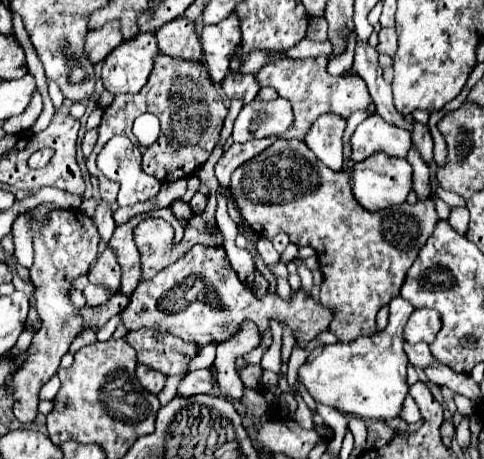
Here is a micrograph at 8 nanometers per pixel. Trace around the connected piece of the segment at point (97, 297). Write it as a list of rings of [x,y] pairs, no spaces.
[[[88,284],[86,288],[84,288],[84,296],[86,296],[86,300],[88,300],[88,304],[92,304],[92,306],[102,306],[102,304],[106,304],[114,294],[118,294],[120,290],[106,290],[104,286],[94,286],[94,284]]]

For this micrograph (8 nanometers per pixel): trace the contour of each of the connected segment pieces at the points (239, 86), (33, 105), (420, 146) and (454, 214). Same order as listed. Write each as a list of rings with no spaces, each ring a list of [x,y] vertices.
[[[228,70],[224,82],[222,82],[222,90],[230,100],[242,100],[242,104],[254,100],[256,92],[260,90],[256,78],[252,74],[240,74],[240,72],[232,72]]]
[[[36,92],[36,94],[32,96],[32,102],[30,102],[30,106],[26,108],[24,114],[14,116],[14,118],[8,118],[8,120],[4,122],[6,134],[22,134],[22,132],[30,130],[30,128],[34,126],[34,122],[38,120],[40,114],[42,114],[42,96]]]
[[[413,122],[412,141],[423,160],[429,164],[433,160],[433,139],[429,127]]]
[[[452,208],[448,224],[458,232],[458,234],[466,234],[468,230],[468,210],[466,208]]]

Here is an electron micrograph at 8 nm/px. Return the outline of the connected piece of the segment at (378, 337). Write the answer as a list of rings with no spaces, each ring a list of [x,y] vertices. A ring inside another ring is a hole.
[[[400,296],[390,302],[390,322],[386,330],[372,336],[360,336],[352,342],[336,342],[324,346],[324,352],[310,364],[302,364],[298,380],[306,384],[308,392],[338,410],[356,414],[364,420],[392,420],[400,418],[404,400],[410,392],[406,380],[408,356],[404,352],[404,326],[414,308]]]

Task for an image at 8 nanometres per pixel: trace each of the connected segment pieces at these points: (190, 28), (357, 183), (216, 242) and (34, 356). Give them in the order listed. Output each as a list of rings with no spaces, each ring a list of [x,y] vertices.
[[[174,18],[174,22],[166,22],[156,30],[156,38],[164,54],[186,62],[202,62],[202,48],[192,20]]]
[[[374,154],[364,162],[354,164],[354,198],[366,212],[378,212],[402,204],[412,190],[412,166],[406,158],[394,158],[388,154]]]
[[[146,218],[138,224],[134,230],[134,240],[138,242],[138,248],[142,250],[142,278],[148,280],[156,276],[162,268],[170,266],[178,256],[188,252],[194,244],[208,244],[208,246],[220,246],[222,236],[218,234],[202,234],[194,230],[192,226],[186,226],[184,238],[180,244],[174,244],[174,230],[168,222],[160,218]]]
[[[52,210],[46,222],[32,226],[34,261],[30,268],[30,280],[36,286],[38,316],[42,320],[40,334],[34,334],[32,344],[12,376],[14,386],[14,414],[20,422],[32,422],[38,408],[38,390],[56,374],[60,358],[68,352],[74,338],[82,332],[80,308],[72,302],[70,292],[76,278],[86,276],[92,262],[98,256],[98,230],[94,220],[82,210]]]

